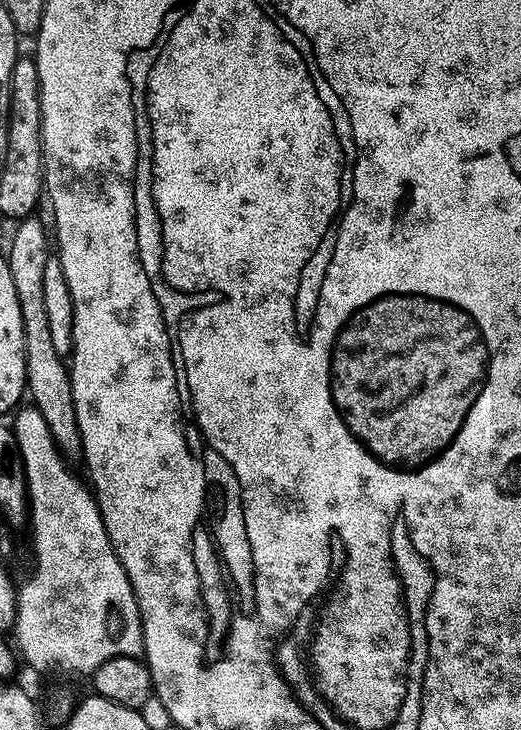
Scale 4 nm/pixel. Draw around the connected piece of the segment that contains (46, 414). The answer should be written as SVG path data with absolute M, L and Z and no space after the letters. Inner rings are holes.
M39 215L27 216L15 225L16 233L8 244L6 259L10 266L10 278L14 278L14 294L18 294L18 306L22 314L24 331L24 383L31 403L42 414L56 448L65 458L79 457L83 453L82 438L78 430L78 414L74 414L74 390L72 374L65 357L54 350L50 339L50 321L46 314L46 298L42 291L42 273L50 258L50 232L44 229Z

